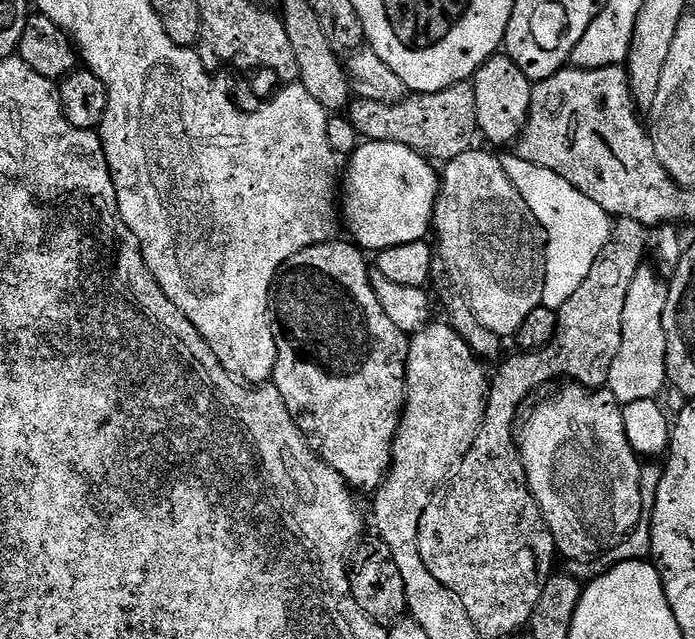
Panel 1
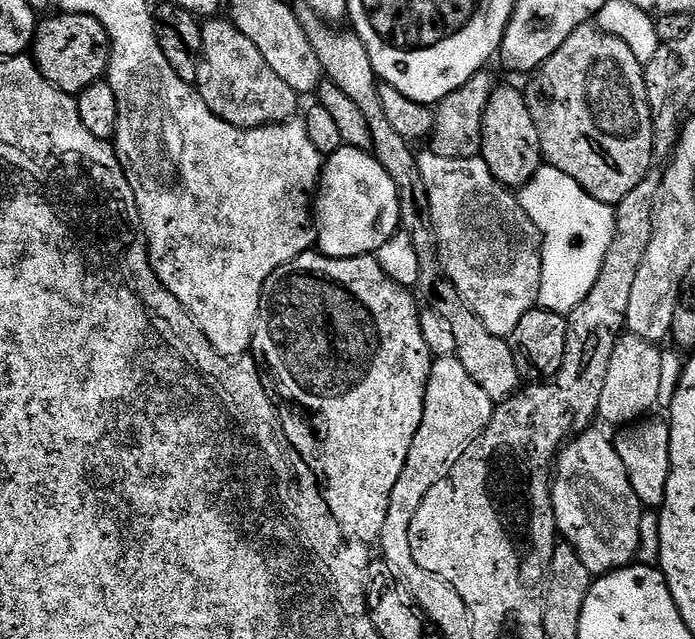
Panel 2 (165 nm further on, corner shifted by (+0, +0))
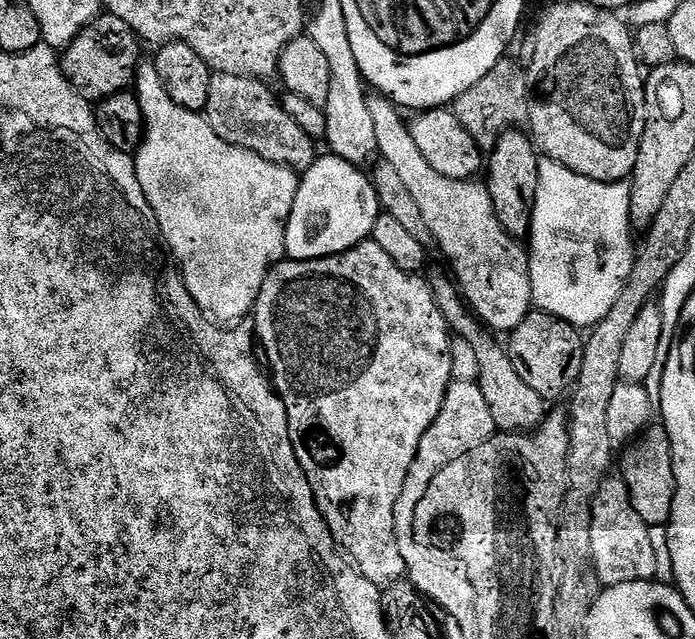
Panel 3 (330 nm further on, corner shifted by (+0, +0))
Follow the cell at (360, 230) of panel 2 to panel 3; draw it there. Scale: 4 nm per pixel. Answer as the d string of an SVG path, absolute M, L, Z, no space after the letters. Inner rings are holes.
M333 154L317 155L310 167L303 169L298 194L290 210L284 239L284 256L289 260L317 260L337 256L357 248L362 241L371 237L374 226L382 214L378 194L372 184L371 175L363 167L356 167Z

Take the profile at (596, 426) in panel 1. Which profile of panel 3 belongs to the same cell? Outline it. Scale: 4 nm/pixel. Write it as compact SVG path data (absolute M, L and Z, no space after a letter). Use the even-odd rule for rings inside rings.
M605 479L592 499L590 543L594 546L594 570L604 588L656 580L658 561L654 558L654 545L650 542L650 526L642 522L638 510L634 510L630 490L623 479L612 479Z

